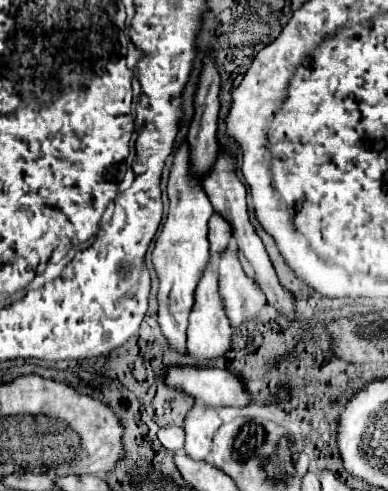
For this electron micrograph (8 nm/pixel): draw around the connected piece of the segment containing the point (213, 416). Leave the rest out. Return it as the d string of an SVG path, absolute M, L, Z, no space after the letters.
M193 404L193 408L187 412L183 430L187 434L185 440L185 454L193 460L207 460L211 452L211 438L213 432L221 426L221 418L217 412L203 404Z

